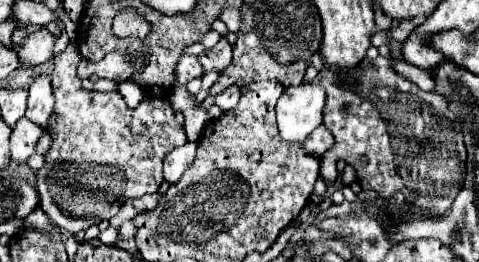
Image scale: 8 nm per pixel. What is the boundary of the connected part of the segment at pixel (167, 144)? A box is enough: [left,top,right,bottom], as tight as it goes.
[36,41,186,233]

